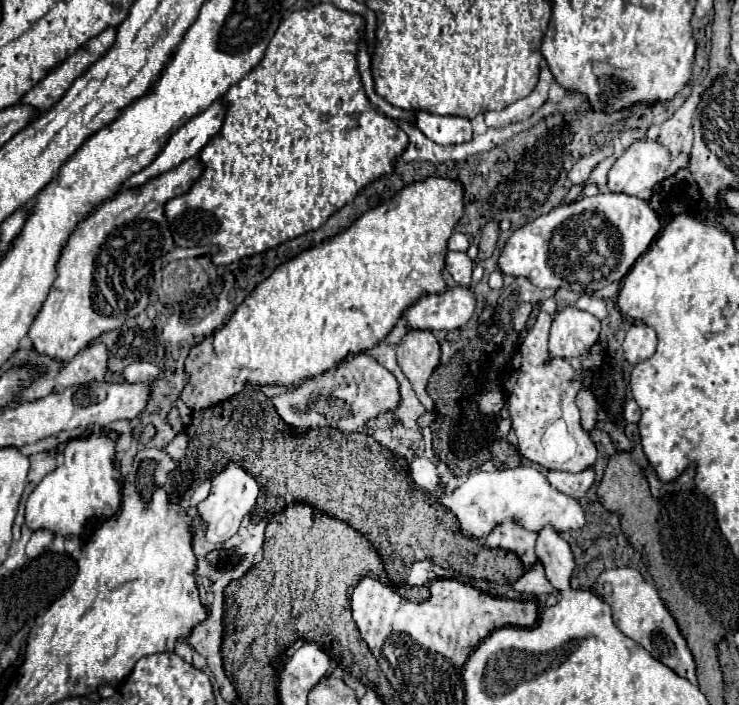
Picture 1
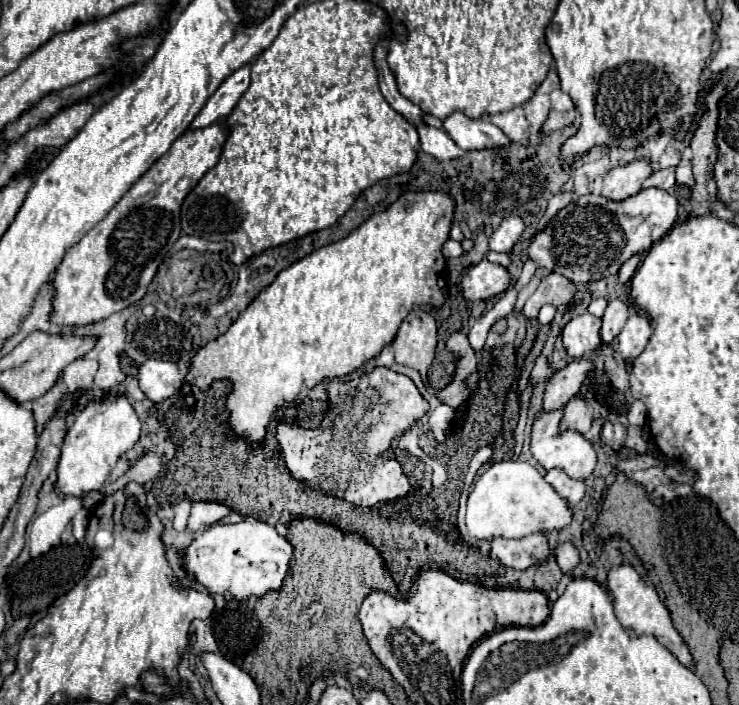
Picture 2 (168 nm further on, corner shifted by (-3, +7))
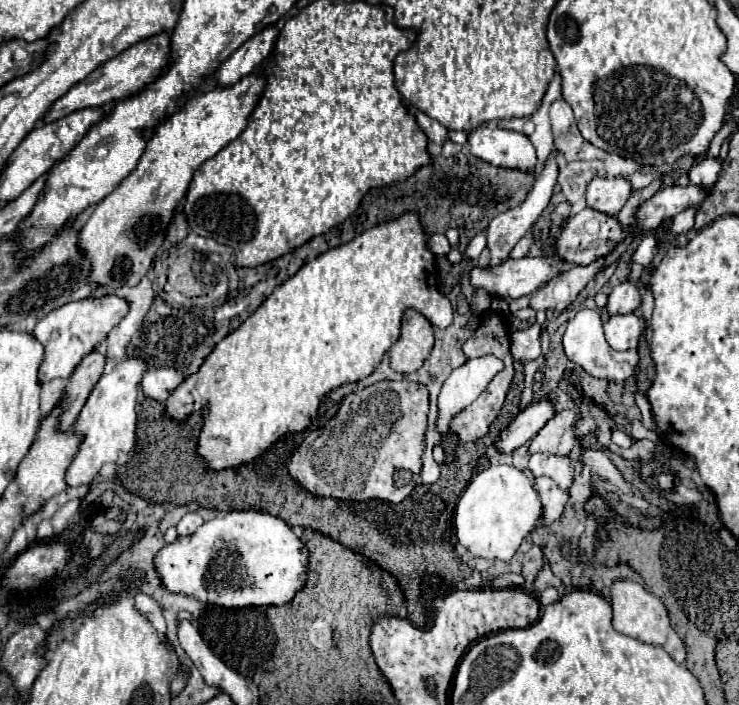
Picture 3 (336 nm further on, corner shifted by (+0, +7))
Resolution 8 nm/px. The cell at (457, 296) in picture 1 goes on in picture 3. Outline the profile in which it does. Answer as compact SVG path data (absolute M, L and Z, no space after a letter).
M559 255L507 259L507 261L505 261L503 265L499 265L499 267L487 267L487 269L475 267L475 269L471 271L471 285L473 285L473 287L483 287L487 293L499 295L499 297L503 297L503 299L519 299L519 297L531 295L531 293L537 291L541 285L549 283L549 279L553 279L557 273L561 273L563 263L565 263L565 261L563 261Z

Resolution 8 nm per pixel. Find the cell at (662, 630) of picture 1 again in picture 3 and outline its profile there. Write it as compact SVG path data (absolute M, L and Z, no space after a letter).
M615 581L611 587L611 607L613 607L613 627L633 639L665 649L675 663L685 663L685 645L669 623L665 605L643 585L633 581Z

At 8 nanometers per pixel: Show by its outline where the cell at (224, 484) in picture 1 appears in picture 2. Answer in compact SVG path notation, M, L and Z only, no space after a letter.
M196 501L196 503L192 503L188 529L192 533L206 531L210 525L222 521L228 513L232 513L232 509L228 505L224 505L224 503L218 503L218 501Z

